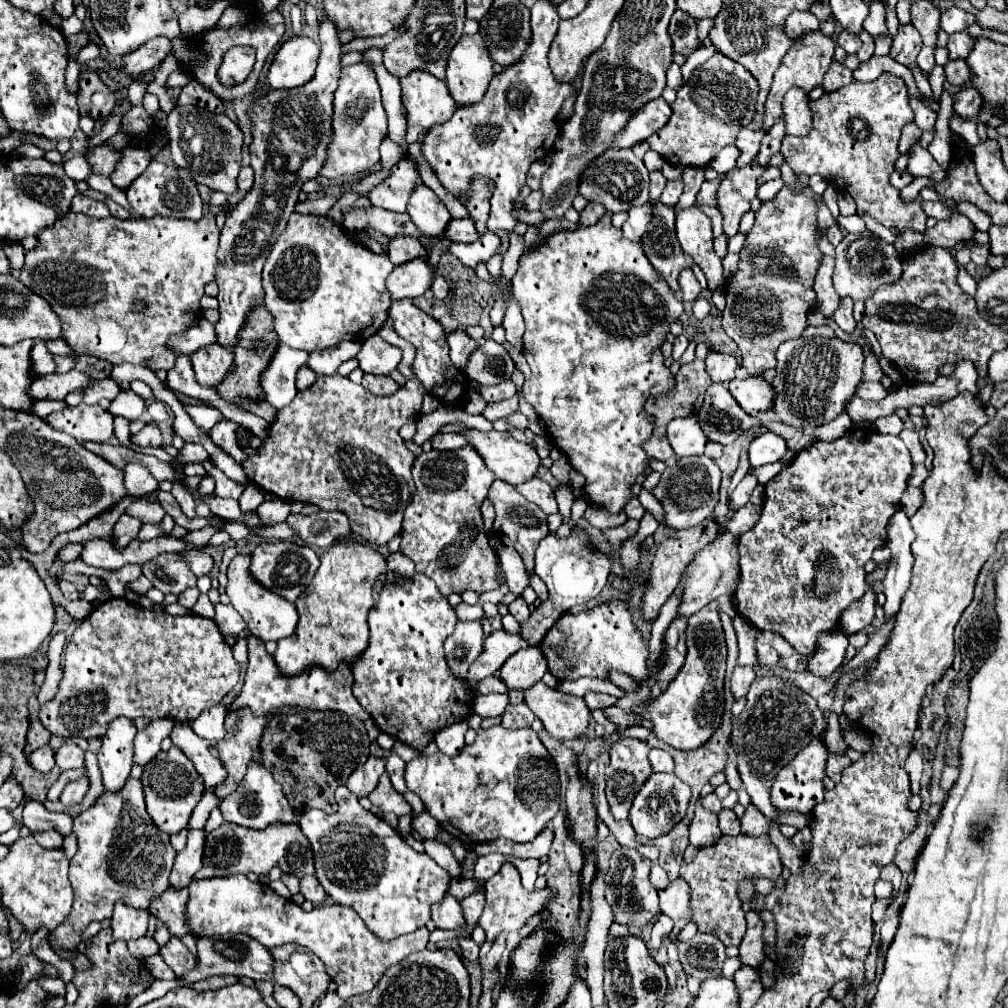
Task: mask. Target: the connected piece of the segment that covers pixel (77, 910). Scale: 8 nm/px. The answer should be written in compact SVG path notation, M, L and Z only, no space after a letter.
M129 777L123 789L115 793L103 791L95 805L81 811L73 819L73 833L79 841L79 849L71 859L69 871L75 903L69 917L49 935L53 949L77 947L81 941L81 931L91 921L103 921L111 917L113 905L117 901L147 909L149 899L167 889L175 859L175 849L169 843L169 835L157 831L153 819L149 819L141 781L133 777Z

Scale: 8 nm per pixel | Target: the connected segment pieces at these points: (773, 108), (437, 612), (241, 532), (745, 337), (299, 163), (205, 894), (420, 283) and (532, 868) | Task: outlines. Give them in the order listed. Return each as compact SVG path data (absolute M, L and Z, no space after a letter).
M809 31L805 33L801 39L795 39L793 47L787 51L785 59L781 61L781 67L775 71L775 79L773 79L773 87L769 91L767 103L765 103L765 117L763 117L763 129L769 129L781 115L781 103L785 93L789 91L789 87L801 87L807 93L815 87L821 85L823 75L827 73L831 61L833 61L833 53L835 53L835 43L831 37L823 35L821 31Z
M415 573L411 579L395 575L393 581L381 587L379 601L369 611L369 647L365 649L365 655L361 655L361 659L357 659L357 663L353 663L351 667L355 677L353 693L357 701L361 701L361 705L371 713L381 731L415 749L427 747L427 743L431 741L429 733L435 733L449 723L467 719L473 707L473 699L469 699L465 683L449 675L443 657L443 643L455 631L457 621L459 619L455 615L455 609L425 573Z
M229 521L223 525L223 529L231 535L233 541L239 541L239 539L245 539L249 535L249 529L243 525L243 523L235 523L235 521Z
M783 187L773 201L761 205L755 213L755 225L747 233L745 245L739 253L739 271L727 281L727 307L723 309L723 329L737 343L741 351L741 365L749 375L759 375L765 369L775 367L775 351L783 341L799 339L807 327L807 315L815 309L815 291L813 279L821 265L823 253L817 245L819 227L817 227L817 205L813 199L807 199L787 187Z
M327 17L321 19L319 41L321 55L315 77L305 83L305 87L297 87L297 91L269 91L263 99L257 101L251 115L253 143L249 145L249 151L255 183L251 191L247 191L247 195L229 209L217 253L221 261L221 267L217 269L217 301L221 319L215 327L219 345L229 351L235 351L239 331L245 327L251 311L263 305L265 293L261 287L261 271L275 241L285 231L287 219L293 213L293 205L297 203L297 195L303 183L317 179L321 163L325 163L325 147L329 145L331 135L329 127L333 113L333 93L337 89L341 71L341 43L337 39L337 29L333 23L329 23Z
M245 875L191 881L185 915L187 927L195 937L243 933L269 949L295 943L313 951L317 957L321 957L331 979L337 983L337 993L341 999L369 993L391 965L401 963L413 951L423 951L429 941L429 931L425 927L397 939L383 941L369 931L369 927L351 907L323 905L315 907L311 913L305 913L291 899L277 895L269 885L249 881Z
M421 257L395 267L385 285L391 299L415 299L431 287L433 275L433 267Z
M513 859L511 861L517 869L519 869L519 873L521 873L521 881L523 881L523 887L525 889L535 889L535 881L537 881L537 871L539 871L539 865L541 865L541 861L537 861L537 859L525 859L525 861L517 861L517 859Z

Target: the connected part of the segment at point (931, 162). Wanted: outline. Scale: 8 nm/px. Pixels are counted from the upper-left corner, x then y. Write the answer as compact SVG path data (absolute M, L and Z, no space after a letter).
M919 143L911 147L911 159L907 171L915 177L929 177L933 183L941 183L947 179L947 171L931 157L927 149L921 149Z

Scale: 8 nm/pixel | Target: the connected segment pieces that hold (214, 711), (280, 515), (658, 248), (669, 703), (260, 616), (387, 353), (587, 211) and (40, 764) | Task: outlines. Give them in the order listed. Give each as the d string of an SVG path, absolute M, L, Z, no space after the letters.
M218 704L208 711L201 713L201 715L199 715L197 719L193 719L193 723L189 723L189 725L191 725L191 729L193 729L199 737L203 737L203 739L207 739L207 741L217 742L217 739L221 739L221 737L225 736L225 716L226 707Z
M273 499L273 501L263 501L259 507L257 507L257 513L265 519L267 525L277 525L277 523L283 523L287 519L291 511L291 503L285 501L285 499Z
M655 201L653 219L643 237L643 251L651 265L657 269L657 273L667 281L671 291L679 295L679 273L683 269L691 269L693 259L681 251L679 241L675 237L673 207L665 207Z
M709 603L689 617L687 657L677 677L657 699L653 699L649 705L641 705L635 709L647 721L653 723L653 733L657 735L657 739L665 741L667 745L679 751L695 751L713 737L713 733L721 727L721 715L725 707L723 699L725 659L727 647L717 613L717 603Z
M237 555L229 569L227 569L227 575L229 575L229 583L225 587L229 599L231 599L231 605L241 613L241 617L245 619L247 623L247 629L251 631L251 635L255 635L257 639L261 639L263 643L267 641L279 641L283 637L291 637L297 629L297 623L299 623L299 613L295 609L295 605L287 599L281 599L281 595L265 589L249 571L251 567L251 557L249 555Z
M371 335L369 339L363 341L357 361L365 373L389 375L401 363L401 351L383 341L379 335Z
M589 203L583 211L581 211L581 225L595 225L603 215L607 213L607 209L601 203Z
M49 745L39 747L29 755L29 765L39 773L49 773L55 767L55 753L51 751Z

